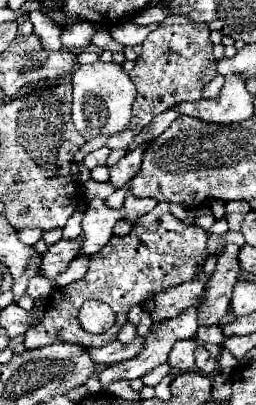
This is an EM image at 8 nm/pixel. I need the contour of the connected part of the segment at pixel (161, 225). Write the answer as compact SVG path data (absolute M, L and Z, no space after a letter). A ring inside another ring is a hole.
M160 202L150 214L142 216L138 220L138 224L132 228L132 232L124 238L118 238L118 236L112 236L110 242L98 252L98 254L92 254L90 256L90 266L88 266L88 272L84 278L76 280L76 282L70 282L68 286L64 288L56 288L50 296L48 296L48 302L46 302L46 314L44 314L44 320L30 328L26 332L26 350L36 350L36 348L42 348L50 342L80 342L88 348L102 348L110 342L116 340L116 334L120 332L120 326L124 326L124 322L128 320L128 310L130 306L134 304L142 304L148 294L158 294L160 290L168 288L168 286L178 286L180 282L188 282L192 280L196 274L198 274L198 268L206 262L208 258L208 252L206 252L206 242L208 242L208 234L198 228L196 224L186 224L182 220L178 220L166 202ZM86 300L100 300L100 302L106 302L110 304L110 308L114 310L116 314L116 324L114 328L110 328L108 332L104 334L98 334L98 336L92 336L90 332L86 332L80 322L78 322L78 310L80 306L86 302Z

